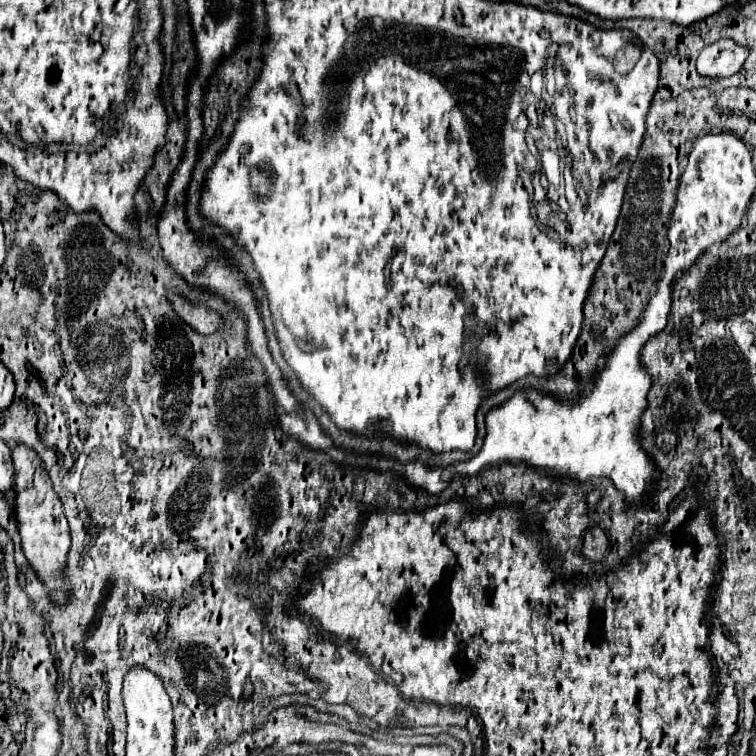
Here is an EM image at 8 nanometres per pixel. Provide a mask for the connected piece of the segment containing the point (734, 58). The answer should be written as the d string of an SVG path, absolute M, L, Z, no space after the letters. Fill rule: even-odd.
M720 38L718 42L708 44L698 60L698 74L710 78L728 78L734 76L748 58L748 46L742 46L730 38Z

